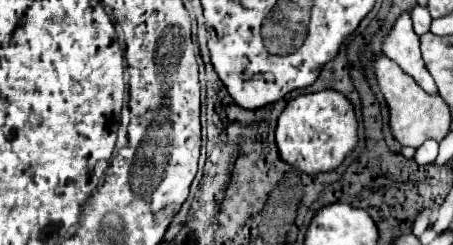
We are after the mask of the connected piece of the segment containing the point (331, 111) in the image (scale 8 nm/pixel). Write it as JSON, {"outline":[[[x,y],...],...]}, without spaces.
{"outline":[[[338,90],[300,94],[288,102],[276,124],[280,160],[304,174],[336,170],[358,144],[358,120],[354,104]]]}

